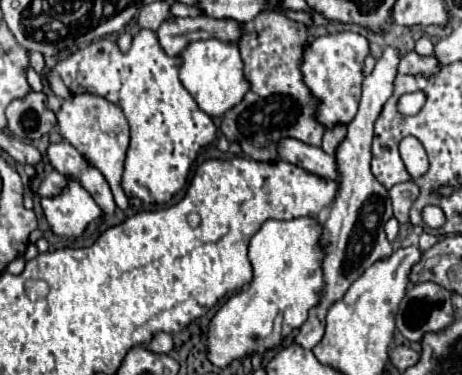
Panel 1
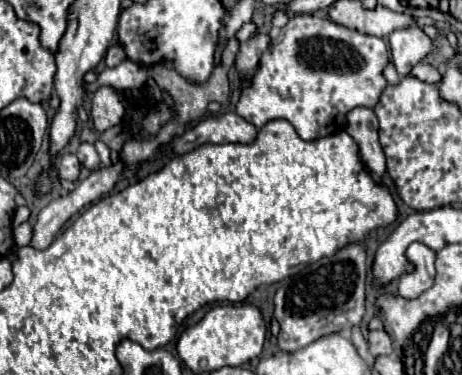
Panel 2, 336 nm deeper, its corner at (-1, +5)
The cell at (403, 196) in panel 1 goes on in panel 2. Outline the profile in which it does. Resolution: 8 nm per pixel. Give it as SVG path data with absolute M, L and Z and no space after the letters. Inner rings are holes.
M353 108L347 114L345 130L359 144L359 154L367 168L377 176L383 176L387 168L383 148L379 144L379 122L375 112L369 108Z

